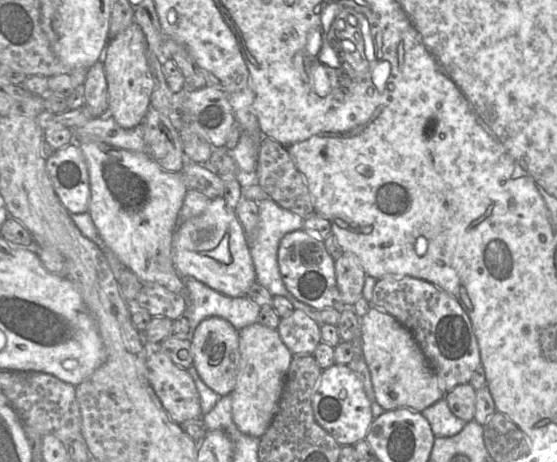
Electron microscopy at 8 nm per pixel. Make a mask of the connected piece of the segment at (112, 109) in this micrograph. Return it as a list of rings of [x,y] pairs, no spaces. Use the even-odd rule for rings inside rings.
[[[135,22],[110,39],[105,49],[104,70],[109,99],[108,113],[124,129],[140,124],[151,107],[153,79],[147,61],[147,49],[146,37]]]

